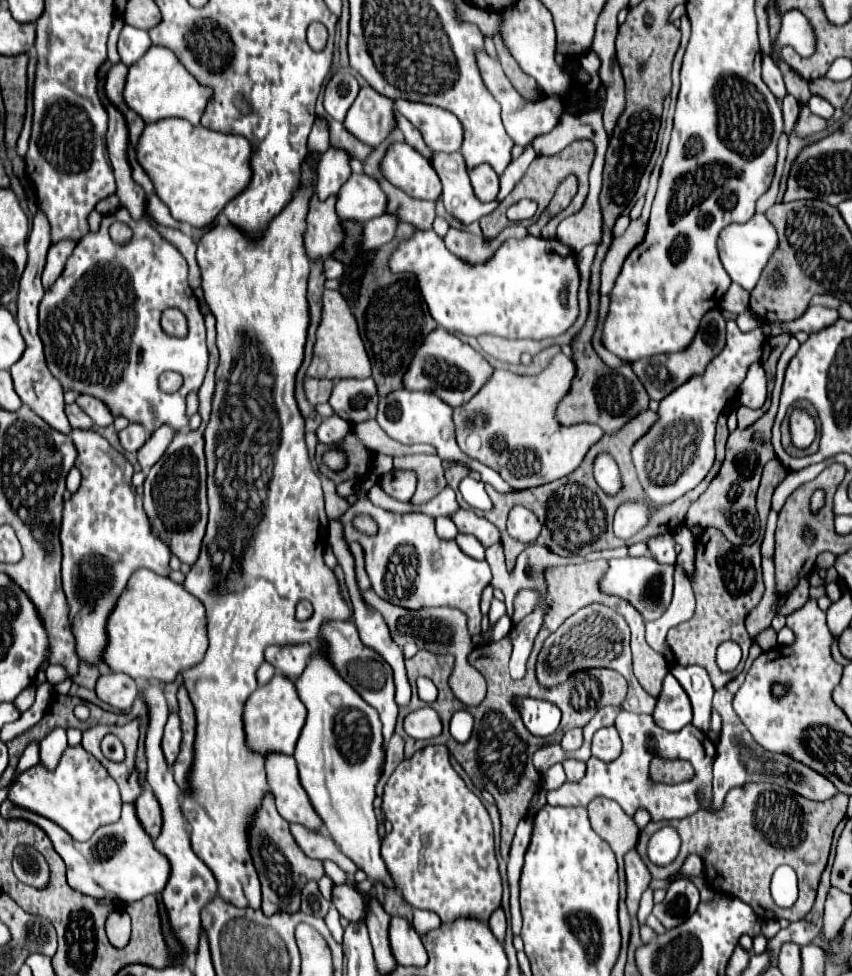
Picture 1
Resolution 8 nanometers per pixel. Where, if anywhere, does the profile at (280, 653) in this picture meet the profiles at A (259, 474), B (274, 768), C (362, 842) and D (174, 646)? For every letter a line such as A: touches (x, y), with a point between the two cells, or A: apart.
A: touches (285, 644)
B: apart
C: touches (306, 663)
D: apart

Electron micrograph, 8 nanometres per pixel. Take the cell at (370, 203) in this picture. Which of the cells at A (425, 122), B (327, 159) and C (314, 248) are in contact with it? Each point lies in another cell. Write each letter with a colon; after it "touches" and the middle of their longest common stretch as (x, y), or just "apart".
A: apart
B: touches (344, 183)
C: touches (337, 210)

